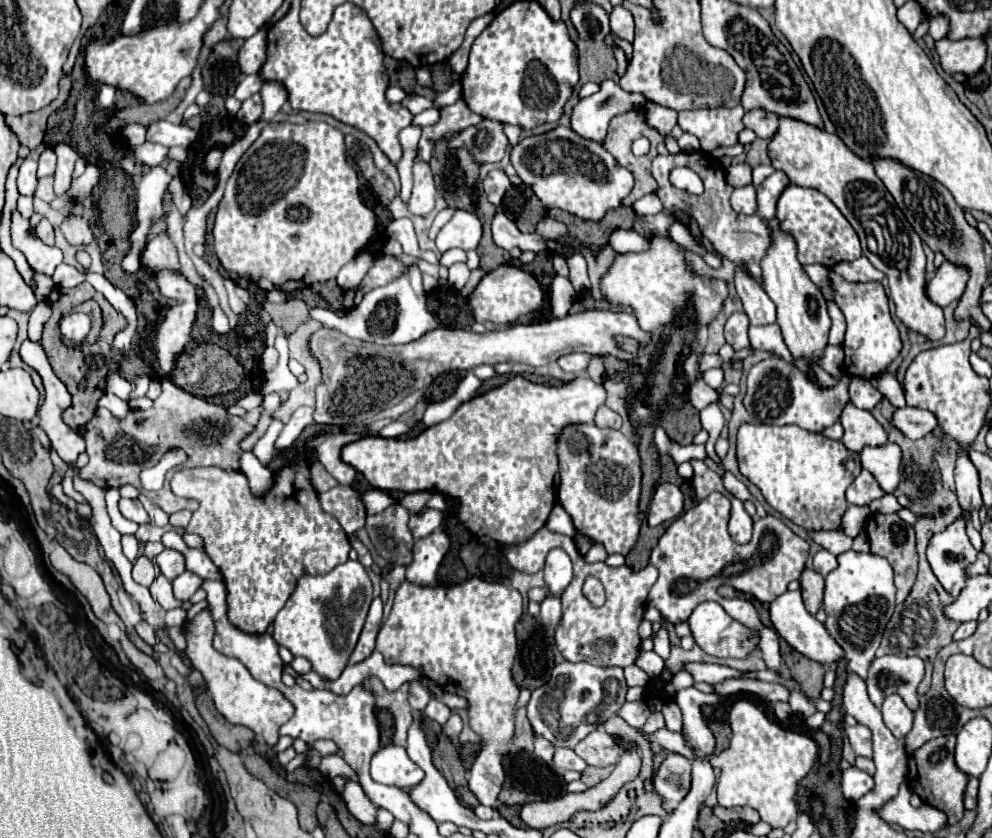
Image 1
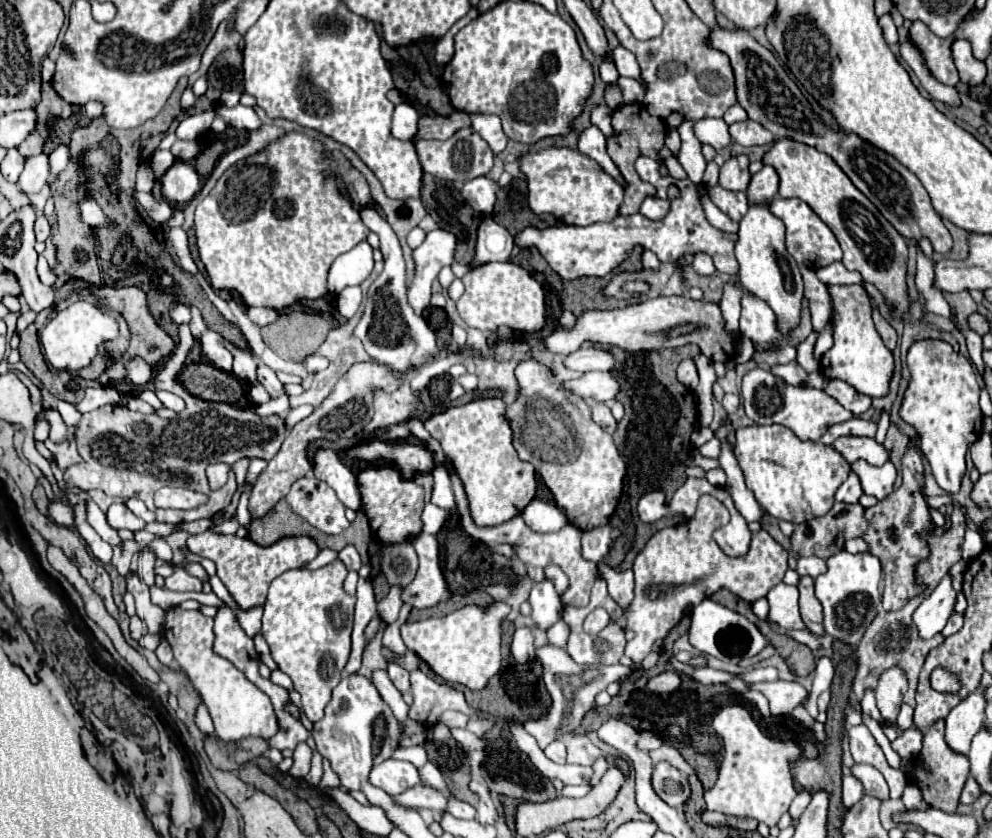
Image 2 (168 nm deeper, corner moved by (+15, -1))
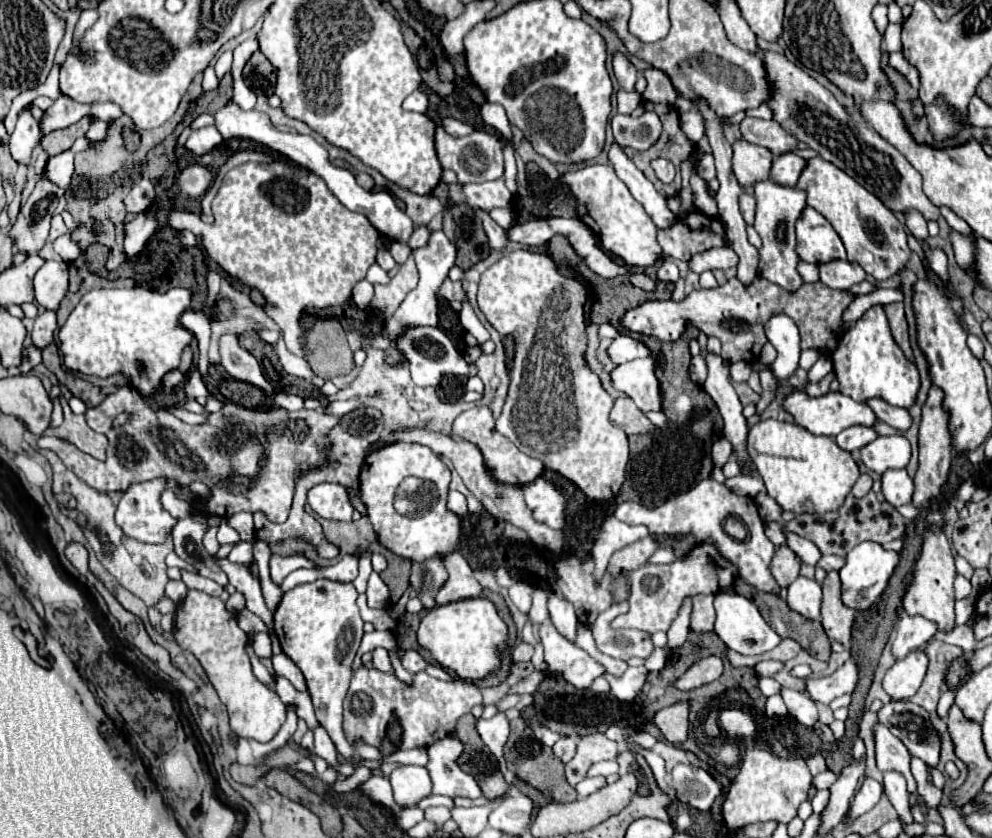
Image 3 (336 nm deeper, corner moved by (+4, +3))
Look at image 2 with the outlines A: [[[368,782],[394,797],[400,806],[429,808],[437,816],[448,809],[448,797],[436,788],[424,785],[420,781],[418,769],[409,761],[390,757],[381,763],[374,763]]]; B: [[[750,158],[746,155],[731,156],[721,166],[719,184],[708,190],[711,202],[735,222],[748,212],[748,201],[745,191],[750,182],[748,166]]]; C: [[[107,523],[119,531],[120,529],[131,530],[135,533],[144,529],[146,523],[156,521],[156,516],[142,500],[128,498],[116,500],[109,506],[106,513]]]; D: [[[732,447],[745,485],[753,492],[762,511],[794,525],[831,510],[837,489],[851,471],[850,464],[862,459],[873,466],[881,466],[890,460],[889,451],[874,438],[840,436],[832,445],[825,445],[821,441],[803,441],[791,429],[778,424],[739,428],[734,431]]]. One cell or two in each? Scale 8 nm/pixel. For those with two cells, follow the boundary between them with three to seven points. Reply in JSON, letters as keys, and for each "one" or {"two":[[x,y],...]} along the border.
{"A":{"two":[[420,781],[406,789],[393,796]]},"B":{"two":[[718,185],[726,189],[744,191]]},"C":{"two":[[123,500],[124,504],[145,523]]},"D":{"two":[[832,444],[832,447],[849,465]]}}

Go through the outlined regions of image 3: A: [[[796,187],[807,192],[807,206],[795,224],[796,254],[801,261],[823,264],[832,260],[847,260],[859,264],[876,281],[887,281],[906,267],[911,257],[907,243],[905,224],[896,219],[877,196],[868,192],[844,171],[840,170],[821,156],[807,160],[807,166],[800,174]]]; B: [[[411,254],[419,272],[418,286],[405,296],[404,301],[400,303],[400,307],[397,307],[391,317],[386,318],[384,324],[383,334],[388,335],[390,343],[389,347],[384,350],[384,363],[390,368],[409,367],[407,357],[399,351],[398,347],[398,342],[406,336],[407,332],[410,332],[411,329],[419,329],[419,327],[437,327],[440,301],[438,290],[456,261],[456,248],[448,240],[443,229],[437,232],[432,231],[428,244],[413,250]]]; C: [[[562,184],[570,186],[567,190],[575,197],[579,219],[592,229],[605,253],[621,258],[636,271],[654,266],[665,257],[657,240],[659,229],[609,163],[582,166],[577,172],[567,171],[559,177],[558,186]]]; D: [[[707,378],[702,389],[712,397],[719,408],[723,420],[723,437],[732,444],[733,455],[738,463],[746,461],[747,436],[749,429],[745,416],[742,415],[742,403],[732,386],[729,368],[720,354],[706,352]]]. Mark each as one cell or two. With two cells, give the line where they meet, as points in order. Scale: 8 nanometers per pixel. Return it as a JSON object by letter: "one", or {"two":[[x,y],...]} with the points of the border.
{"A":{"two":[[807,205],[813,207],[836,232],[843,243],[847,258]]},"B":"one","C":"one","D":"one"}

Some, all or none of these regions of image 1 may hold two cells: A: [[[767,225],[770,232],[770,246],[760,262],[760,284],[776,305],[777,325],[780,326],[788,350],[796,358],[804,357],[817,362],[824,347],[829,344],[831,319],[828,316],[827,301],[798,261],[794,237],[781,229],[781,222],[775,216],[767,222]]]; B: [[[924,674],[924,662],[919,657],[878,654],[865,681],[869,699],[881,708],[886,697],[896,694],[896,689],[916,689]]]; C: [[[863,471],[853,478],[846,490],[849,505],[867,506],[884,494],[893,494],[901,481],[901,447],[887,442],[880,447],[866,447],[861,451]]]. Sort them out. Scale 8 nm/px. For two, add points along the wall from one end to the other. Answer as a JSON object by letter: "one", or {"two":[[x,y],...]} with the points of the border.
{"A":"one","B":"one","C":{"two":[[863,469],[865,468],[871,474],[885,493]]}}

